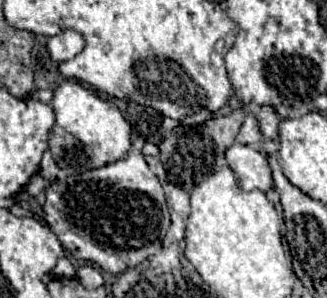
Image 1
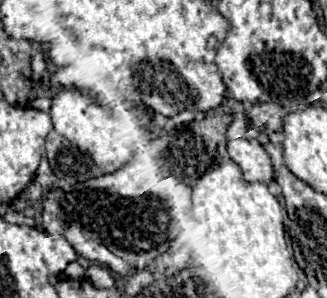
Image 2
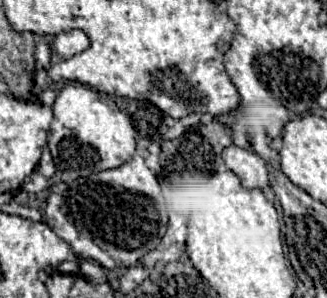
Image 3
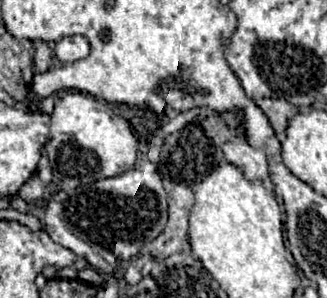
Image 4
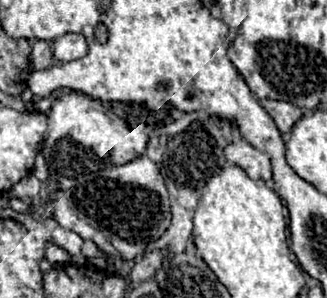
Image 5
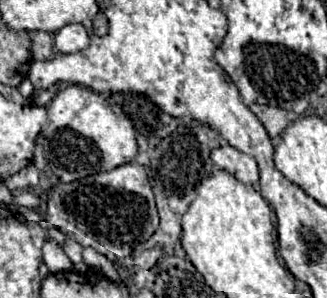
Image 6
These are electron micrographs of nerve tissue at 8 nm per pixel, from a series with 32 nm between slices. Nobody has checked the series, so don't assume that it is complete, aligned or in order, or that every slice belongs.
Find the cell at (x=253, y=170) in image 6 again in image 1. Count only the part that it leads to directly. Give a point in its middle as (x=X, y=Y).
(x=253, y=168)

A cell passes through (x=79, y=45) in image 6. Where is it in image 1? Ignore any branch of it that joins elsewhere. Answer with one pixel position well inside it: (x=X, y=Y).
(x=62, y=48)

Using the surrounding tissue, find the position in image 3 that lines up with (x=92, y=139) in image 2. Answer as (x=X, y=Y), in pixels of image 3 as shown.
(x=95, y=132)

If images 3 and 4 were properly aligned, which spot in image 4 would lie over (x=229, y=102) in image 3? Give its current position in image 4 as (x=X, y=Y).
(x=231, y=95)

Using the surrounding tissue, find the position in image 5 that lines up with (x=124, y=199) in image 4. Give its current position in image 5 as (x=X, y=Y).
(x=132, y=186)

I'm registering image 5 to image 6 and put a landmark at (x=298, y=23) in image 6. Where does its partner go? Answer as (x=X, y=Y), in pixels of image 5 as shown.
(x=310, y=19)

